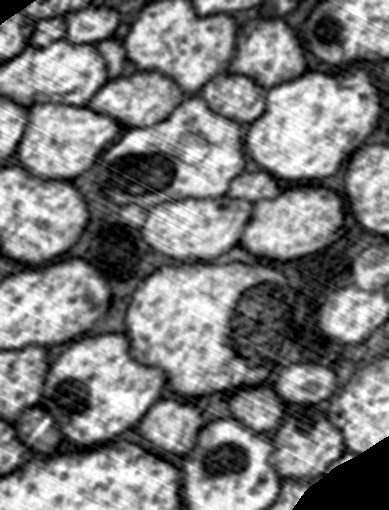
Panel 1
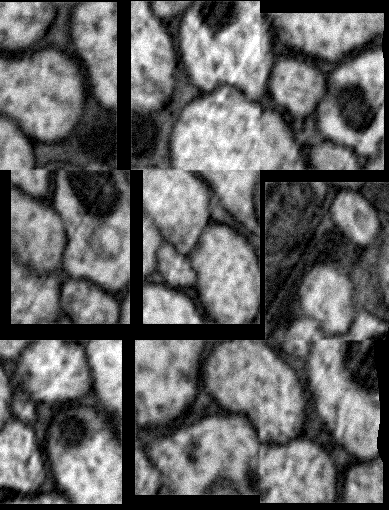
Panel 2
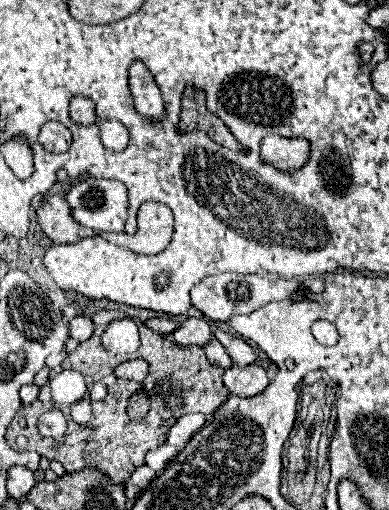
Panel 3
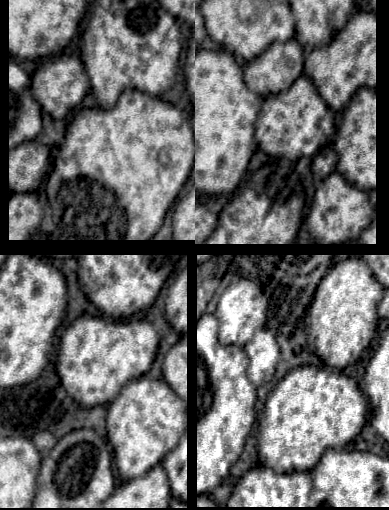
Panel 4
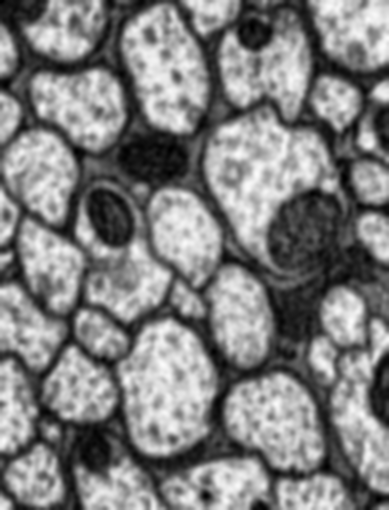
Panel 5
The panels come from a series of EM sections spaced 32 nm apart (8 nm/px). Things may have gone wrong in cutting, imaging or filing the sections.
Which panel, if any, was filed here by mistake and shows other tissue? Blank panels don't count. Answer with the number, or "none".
3

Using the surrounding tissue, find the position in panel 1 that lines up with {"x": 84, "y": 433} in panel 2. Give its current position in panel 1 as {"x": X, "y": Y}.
{"x": 337, "y": 37}

